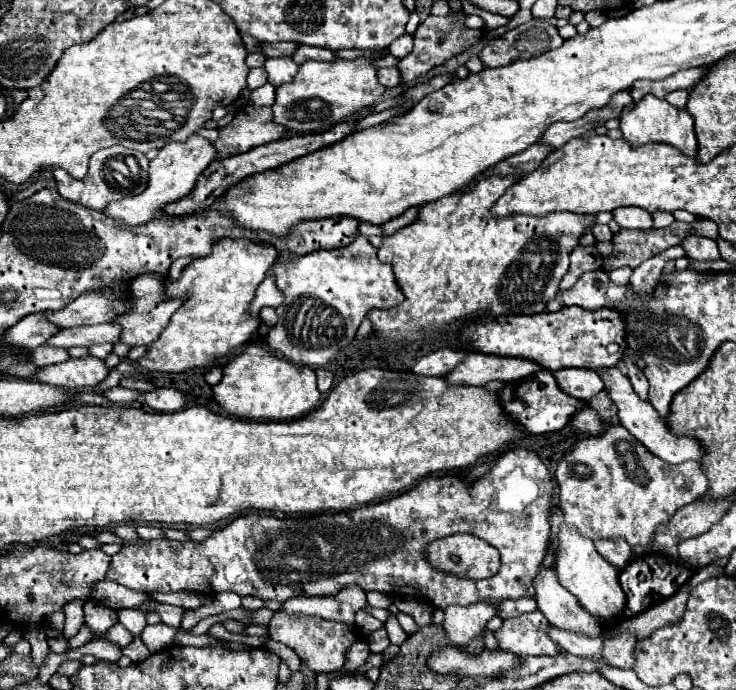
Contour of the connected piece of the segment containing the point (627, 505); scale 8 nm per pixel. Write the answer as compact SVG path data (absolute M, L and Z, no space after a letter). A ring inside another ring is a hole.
M622 425L610 427L606 433L598 437L588 437L576 443L576 447L564 455L564 459L556 467L556 481L560 485L560 509L564 513L564 523L574 525L582 537L592 539L594 543L600 539L624 539L632 547L652 547L654 533L660 525L666 525L672 515L692 503L692 499L698 499L708 491L708 479L704 471L700 469L700 463L696 461L684 461L680 465L670 465L652 455L634 435L630 435ZM624 441L628 443L628 449L634 449L636 457L636 469L626 471L622 461L622 449Z

